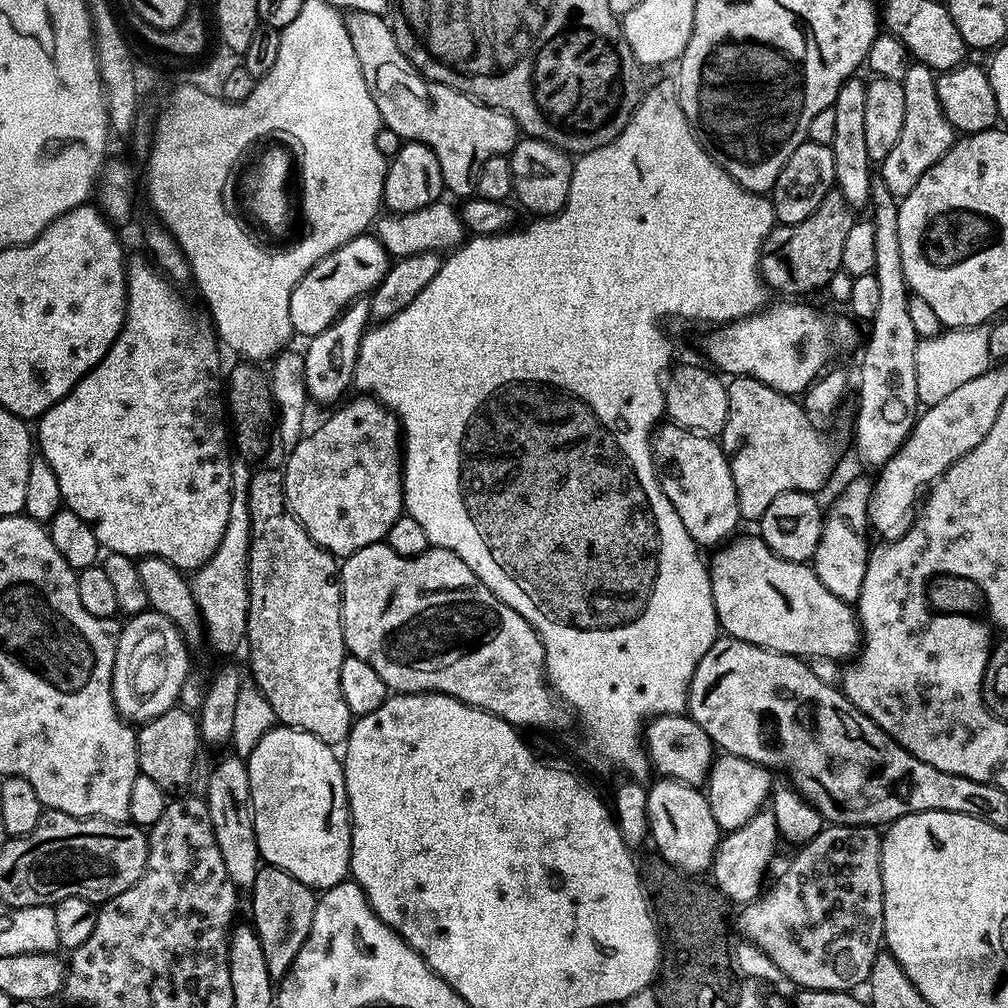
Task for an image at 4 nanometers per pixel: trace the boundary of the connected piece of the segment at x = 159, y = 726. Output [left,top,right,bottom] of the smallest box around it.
[136,706,202,794]

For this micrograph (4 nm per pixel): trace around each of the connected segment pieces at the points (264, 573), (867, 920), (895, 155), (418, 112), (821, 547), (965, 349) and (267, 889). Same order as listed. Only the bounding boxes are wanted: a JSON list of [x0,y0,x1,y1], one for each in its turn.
[[246,467,354,746],[742,825,884,991],[878,62,954,198],[344,12,518,198],[810,480,872,605],[916,324,993,402],[250,866,317,978]]

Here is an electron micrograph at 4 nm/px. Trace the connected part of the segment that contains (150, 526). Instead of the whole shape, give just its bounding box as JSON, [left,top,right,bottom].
[34,256,233,570]

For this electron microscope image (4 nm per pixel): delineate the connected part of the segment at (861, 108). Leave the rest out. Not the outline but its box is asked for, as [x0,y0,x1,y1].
[830,78,874,210]

